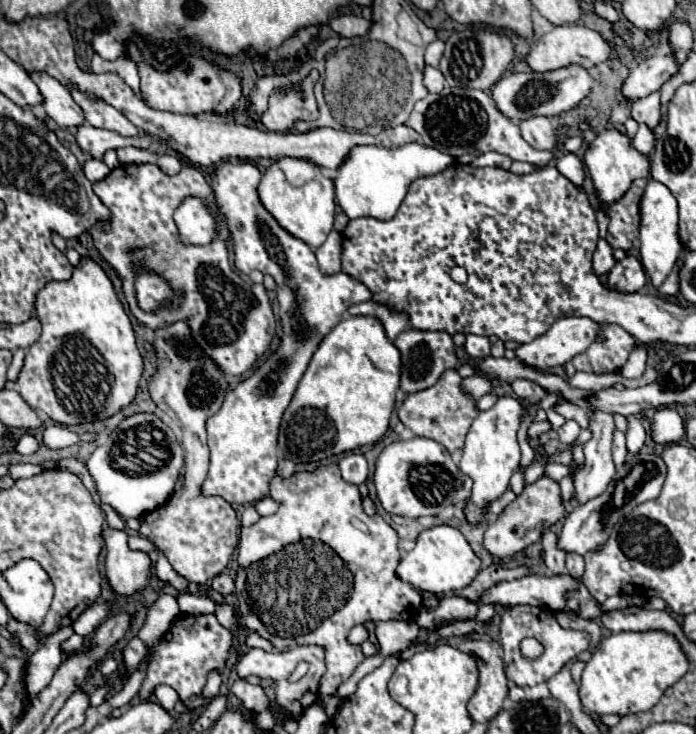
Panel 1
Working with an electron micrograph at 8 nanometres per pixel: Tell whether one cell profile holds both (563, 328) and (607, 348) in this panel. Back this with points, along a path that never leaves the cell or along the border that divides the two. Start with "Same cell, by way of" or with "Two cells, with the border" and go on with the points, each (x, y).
Two cells, with the border (563, 366), (576, 357), (576, 355), (584, 353), (586, 349), (590, 348), (590, 345), (601, 340), (602, 325)

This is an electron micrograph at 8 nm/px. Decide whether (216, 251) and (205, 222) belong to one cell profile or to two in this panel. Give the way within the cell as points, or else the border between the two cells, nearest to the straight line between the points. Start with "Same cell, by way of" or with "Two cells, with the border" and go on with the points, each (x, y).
Two cells, with the border (183, 241), (186, 245), (207, 245), (208, 243), (211, 243), (212, 241), (216, 240), (217, 232), (219, 231), (219, 225)

